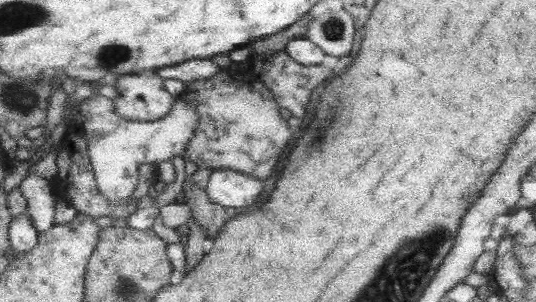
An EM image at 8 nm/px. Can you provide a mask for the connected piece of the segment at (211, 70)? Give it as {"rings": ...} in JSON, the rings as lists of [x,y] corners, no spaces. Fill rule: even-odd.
{"rings":[[[192,59],[177,66],[158,70],[157,74],[164,79],[175,79],[190,83],[221,74],[224,67],[225,60],[218,60],[218,63],[215,64],[211,59]]]}

